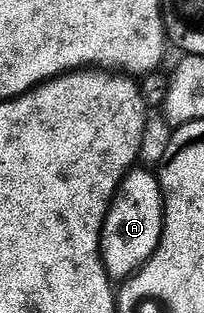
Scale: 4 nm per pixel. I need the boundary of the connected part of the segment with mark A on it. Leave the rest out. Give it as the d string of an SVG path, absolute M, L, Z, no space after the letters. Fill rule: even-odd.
M132 168L123 178L103 224L103 266L107 268L108 277L115 283L134 277L147 264L147 260L157 251L163 234L163 189L152 170L150 173L147 169L139 168Z

